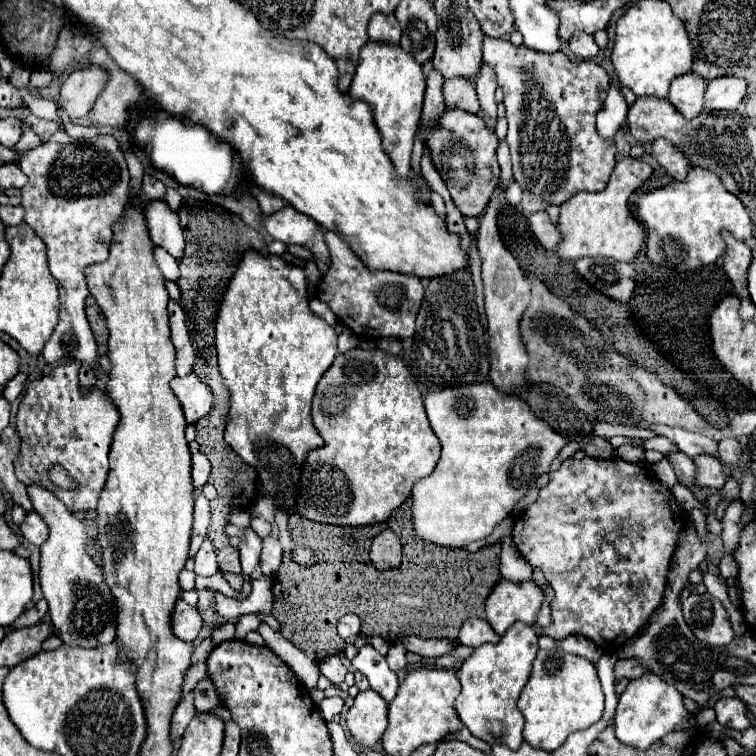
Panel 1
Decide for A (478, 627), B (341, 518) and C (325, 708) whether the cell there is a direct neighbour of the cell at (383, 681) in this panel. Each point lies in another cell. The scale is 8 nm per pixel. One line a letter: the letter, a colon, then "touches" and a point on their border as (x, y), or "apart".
A: apart
B: apart
C: apart

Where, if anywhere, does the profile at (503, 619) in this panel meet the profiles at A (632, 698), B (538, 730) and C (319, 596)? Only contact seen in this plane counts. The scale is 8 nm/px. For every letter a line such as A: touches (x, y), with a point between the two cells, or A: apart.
A: apart
B: apart
C: touches (487, 598)

